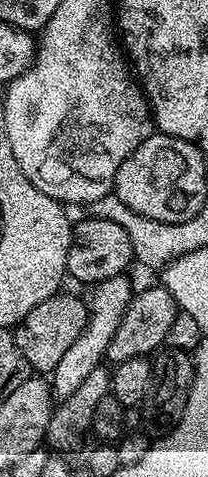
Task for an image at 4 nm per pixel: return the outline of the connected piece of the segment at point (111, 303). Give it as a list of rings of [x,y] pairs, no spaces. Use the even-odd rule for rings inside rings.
[[[119,274],[110,280],[95,283],[91,290],[92,298],[90,297],[88,302],[86,328],[78,336],[78,340],[74,340],[70,352],[64,353],[62,360],[58,360],[56,369],[50,374],[50,389],[53,395],[60,400],[69,398],[74,392],[74,388],[78,388],[82,384],[82,380],[86,380],[86,376],[90,376],[90,372],[94,372],[94,368],[105,361],[110,340],[114,338],[114,332],[118,332],[118,328],[122,324],[122,316],[132,302],[134,285],[132,286],[128,276]]]

